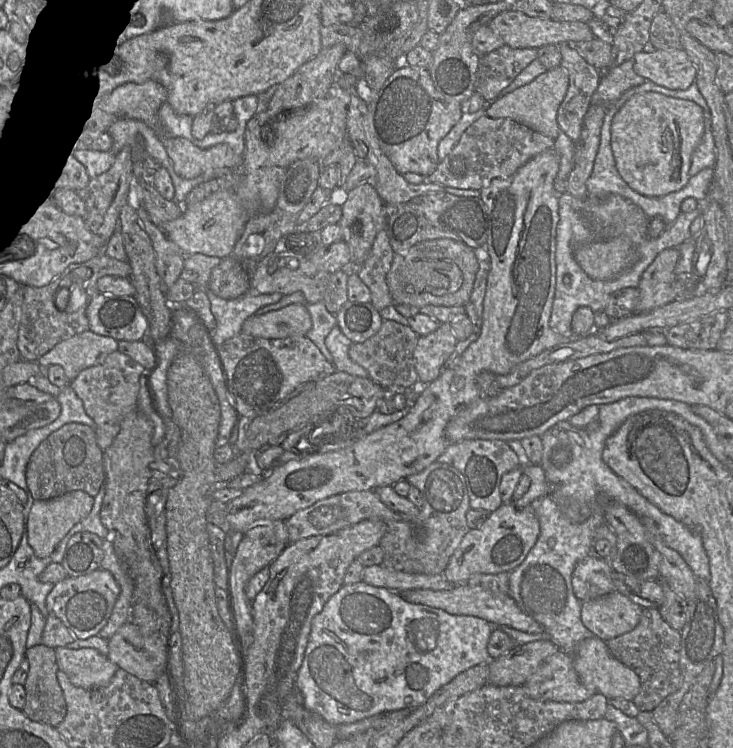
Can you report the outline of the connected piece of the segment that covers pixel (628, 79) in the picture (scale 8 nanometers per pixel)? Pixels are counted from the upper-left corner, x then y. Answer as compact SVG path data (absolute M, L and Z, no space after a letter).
M628 60L603 71L599 85L592 95L591 105L603 105L609 108L626 91L643 84L646 79L636 74L633 66L633 60Z

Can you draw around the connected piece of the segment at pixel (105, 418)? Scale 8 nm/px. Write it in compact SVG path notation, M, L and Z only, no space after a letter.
M117 350L110 353L102 363L82 370L69 382L71 389L83 402L85 412L96 424L97 444L102 451L112 444L123 418L137 409L139 381L147 373L141 364Z

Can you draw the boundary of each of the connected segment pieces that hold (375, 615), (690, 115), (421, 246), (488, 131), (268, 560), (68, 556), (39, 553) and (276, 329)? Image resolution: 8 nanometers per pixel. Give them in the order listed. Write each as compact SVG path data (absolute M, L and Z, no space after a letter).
M363 581L350 585L343 584L327 600L322 611L312 619L305 655L296 677L296 687L303 694L306 708L319 714L334 726L357 722L382 712L416 707L423 704L433 693L460 673L492 660L487 651L487 645L493 628L491 623L475 616L453 615L441 609L407 602L400 593L387 588L372 586Z
M648 92L632 97L612 121L611 147L616 168L622 179L637 193L660 197L681 190L688 182L692 154L704 134L703 109L692 101Z
M446 238L427 240L394 255L387 284L393 304L414 308L426 305L464 307L470 299L478 269L474 249L466 244Z
M480 117L462 134L427 181L481 191L493 179L506 179L535 156L554 148L555 140L508 118Z
M285 520L263 521L260 524L247 530L237 547L229 568L229 588L227 589L232 597L237 630L240 642L243 646L246 658L246 649L253 642L253 612L252 601L250 601L245 589L248 581L262 568L269 566L290 543L289 534Z
M79 532L70 538L61 563L68 577L84 576L100 568L102 541L91 532Z
M80 490L70 491L49 500L34 501L27 521L27 535L35 555L41 559L48 559L71 528L89 515L93 502L93 497Z
M290 304L279 310L247 318L241 332L265 339L306 336L312 327L311 316L305 306Z

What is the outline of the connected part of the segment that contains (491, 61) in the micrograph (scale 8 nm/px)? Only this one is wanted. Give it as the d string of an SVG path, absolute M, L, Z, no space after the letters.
M503 45L480 57L475 92L480 94L487 103L492 103L499 98L500 93L508 87L514 79L535 59L537 49L513 48Z

